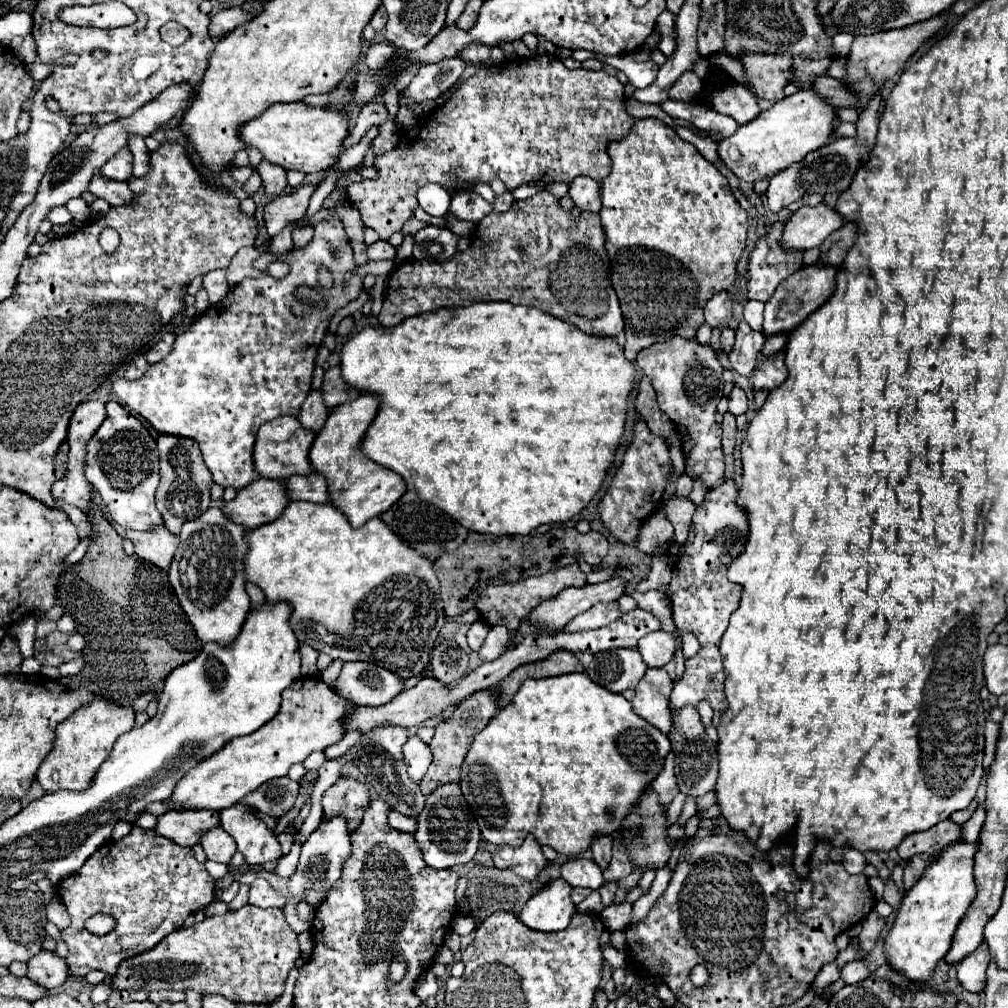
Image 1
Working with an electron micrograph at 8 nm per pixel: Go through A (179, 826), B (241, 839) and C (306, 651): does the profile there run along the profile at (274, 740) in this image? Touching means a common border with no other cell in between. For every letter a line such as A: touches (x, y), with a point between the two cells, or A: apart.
A: touches (201, 808)
B: touches (228, 807)
C: touches (309, 675)

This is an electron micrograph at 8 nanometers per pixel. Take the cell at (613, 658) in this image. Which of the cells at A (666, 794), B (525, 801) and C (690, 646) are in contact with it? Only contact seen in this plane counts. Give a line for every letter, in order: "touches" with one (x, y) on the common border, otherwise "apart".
A: apart
B: touches (599, 684)
C: apart

